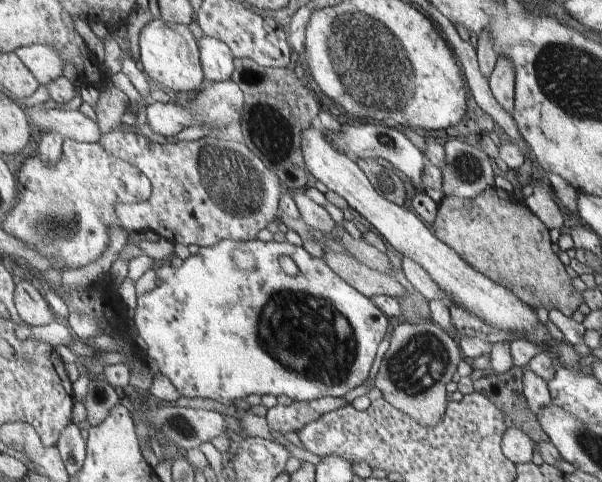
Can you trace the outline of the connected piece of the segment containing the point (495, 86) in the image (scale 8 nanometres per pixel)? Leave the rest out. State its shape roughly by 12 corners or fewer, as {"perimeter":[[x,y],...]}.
{"perimeter":[[498,55],[489,83],[495,99],[512,114],[516,102],[513,61]]}

